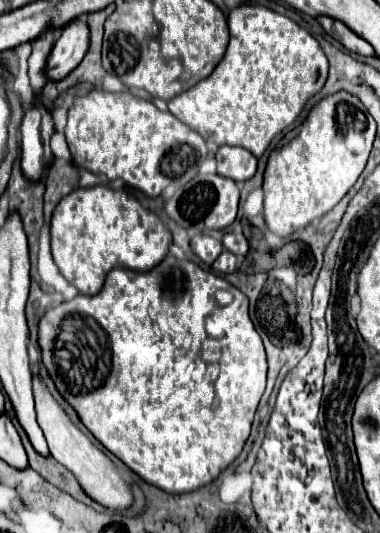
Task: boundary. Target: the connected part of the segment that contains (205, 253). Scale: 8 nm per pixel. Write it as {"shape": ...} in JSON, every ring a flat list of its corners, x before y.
{"shape":[[197,235,191,239,191,247,195,251,195,255,205,263,205,265,211,265,219,253,223,251,223,245,219,239,211,237,211,235]]}

